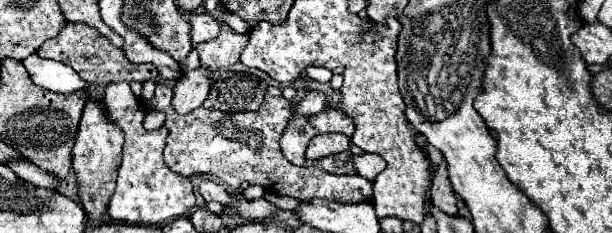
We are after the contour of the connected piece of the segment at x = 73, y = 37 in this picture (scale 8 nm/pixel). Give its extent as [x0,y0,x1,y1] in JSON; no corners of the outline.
[38,24,158,86]

